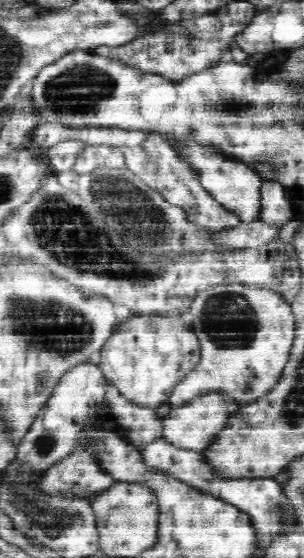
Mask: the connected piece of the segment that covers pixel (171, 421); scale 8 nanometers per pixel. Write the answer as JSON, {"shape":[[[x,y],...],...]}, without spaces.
{"shape":[[[220,387],[219,390],[207,390],[205,394],[197,394],[195,398],[189,398],[182,405],[173,406],[169,416],[162,422],[162,436],[175,446],[206,450],[217,441],[222,430],[226,429],[231,420],[241,412],[242,406],[241,399],[234,398],[225,387]]]}

